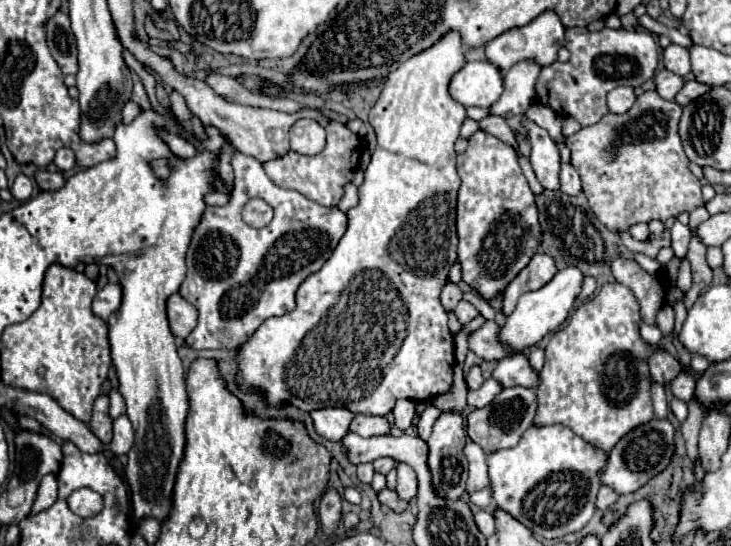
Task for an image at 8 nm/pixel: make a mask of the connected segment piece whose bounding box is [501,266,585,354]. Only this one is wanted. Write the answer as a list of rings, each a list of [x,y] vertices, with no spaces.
[[[567,266],[567,268],[559,270],[549,284],[545,284],[543,288],[539,288],[535,292],[525,292],[519,298],[517,308],[507,318],[507,322],[501,330],[501,340],[511,348],[511,354],[517,354],[517,352],[527,350],[529,346],[535,346],[545,334],[557,330],[567,320],[567,316],[575,304],[575,298],[581,292],[583,278],[585,276],[577,266]]]

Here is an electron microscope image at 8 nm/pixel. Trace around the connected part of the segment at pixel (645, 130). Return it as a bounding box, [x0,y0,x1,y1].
[567,90,705,230]

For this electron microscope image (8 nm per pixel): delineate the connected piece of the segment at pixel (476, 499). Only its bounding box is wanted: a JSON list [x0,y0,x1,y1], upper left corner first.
[471,486,493,508]

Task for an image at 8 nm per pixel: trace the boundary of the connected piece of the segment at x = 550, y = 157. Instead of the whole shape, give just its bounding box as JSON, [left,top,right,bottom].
[525,120,561,190]

